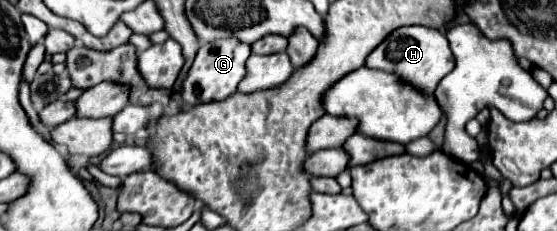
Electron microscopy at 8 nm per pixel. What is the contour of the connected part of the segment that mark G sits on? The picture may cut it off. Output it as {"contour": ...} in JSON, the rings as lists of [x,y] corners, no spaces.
{"contour":[[[227,37],[211,43],[203,43],[197,51],[197,57],[189,69],[189,75],[183,83],[183,99],[187,105],[201,105],[211,101],[223,101],[225,97],[237,91],[239,81],[245,77],[245,61],[251,53],[251,47],[237,37]]]}

